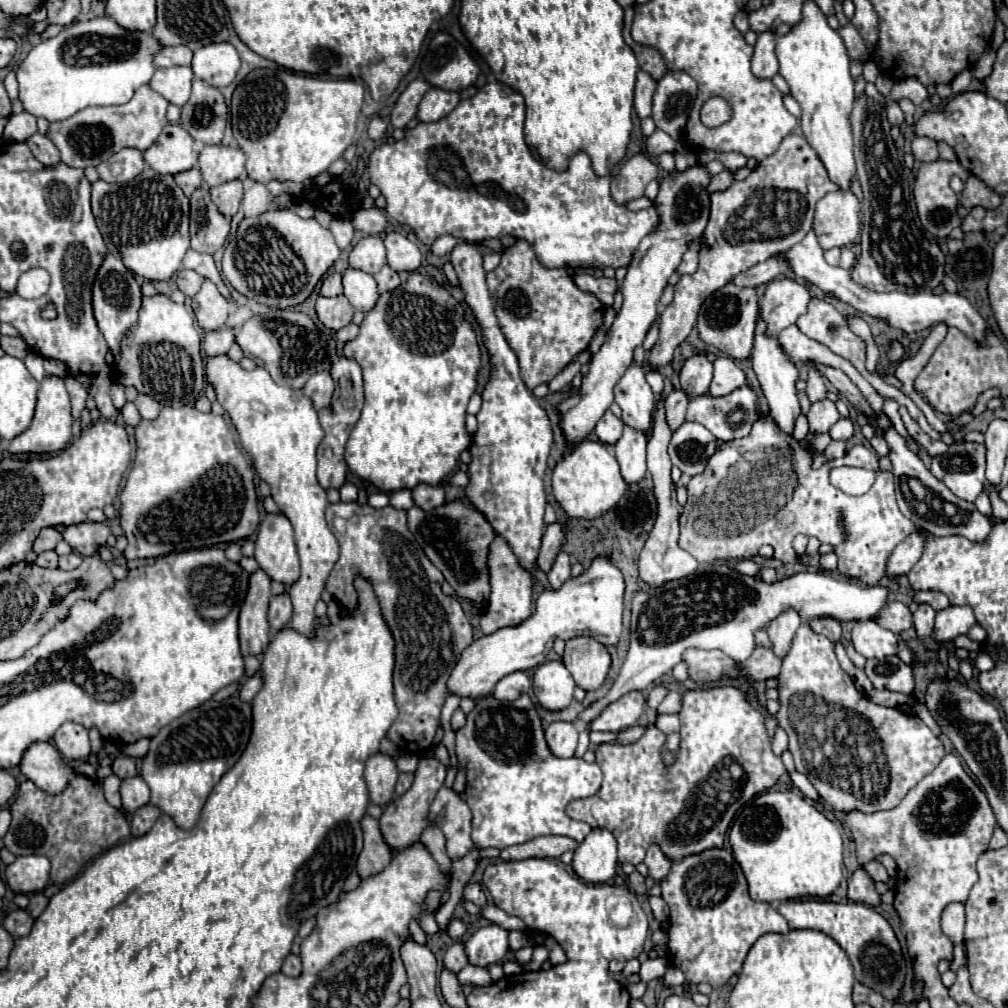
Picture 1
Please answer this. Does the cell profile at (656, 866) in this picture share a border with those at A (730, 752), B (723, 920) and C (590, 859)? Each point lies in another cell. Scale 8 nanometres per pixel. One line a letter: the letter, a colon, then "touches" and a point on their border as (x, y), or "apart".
A: touches (660, 849)
B: touches (668, 873)
C: apart

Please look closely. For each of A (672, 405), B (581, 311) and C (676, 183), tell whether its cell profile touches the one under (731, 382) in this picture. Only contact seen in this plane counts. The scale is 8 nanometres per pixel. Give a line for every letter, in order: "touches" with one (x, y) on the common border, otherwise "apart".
A: apart
B: apart
C: apart

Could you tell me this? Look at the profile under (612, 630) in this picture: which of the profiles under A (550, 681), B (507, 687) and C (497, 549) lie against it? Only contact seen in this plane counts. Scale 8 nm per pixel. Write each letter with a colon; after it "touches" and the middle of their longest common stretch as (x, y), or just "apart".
A: touches (541, 663)
B: touches (505, 676)
C: touches (512, 625)

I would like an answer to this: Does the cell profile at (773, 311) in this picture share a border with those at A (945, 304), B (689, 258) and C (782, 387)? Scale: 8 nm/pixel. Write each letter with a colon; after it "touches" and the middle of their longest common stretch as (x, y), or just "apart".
A: touches (803, 280)
B: apart
C: touches (766, 328)

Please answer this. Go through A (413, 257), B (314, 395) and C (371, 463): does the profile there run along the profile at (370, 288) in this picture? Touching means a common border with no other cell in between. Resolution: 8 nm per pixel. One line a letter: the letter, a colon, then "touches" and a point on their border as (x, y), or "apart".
A: apart
B: apart
C: touches (373, 305)

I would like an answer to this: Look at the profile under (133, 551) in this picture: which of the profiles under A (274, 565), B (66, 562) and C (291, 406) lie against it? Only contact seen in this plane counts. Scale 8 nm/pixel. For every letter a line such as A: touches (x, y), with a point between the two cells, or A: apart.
A: touches (258, 526)
B: apart
C: touches (237, 444)

